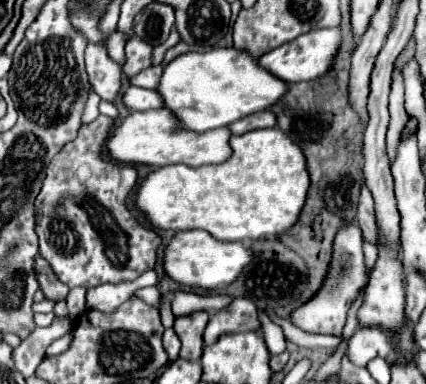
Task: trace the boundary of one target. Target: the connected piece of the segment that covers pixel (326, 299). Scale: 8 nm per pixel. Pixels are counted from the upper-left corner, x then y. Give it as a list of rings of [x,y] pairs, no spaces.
[[[350,224],[336,234],[332,264],[330,264],[328,276],[326,276],[320,292],[314,296],[314,300],[310,300],[308,304],[304,304],[292,312],[292,324],[306,332],[340,336],[344,322],[346,322],[346,312],[348,312],[350,304],[356,300],[358,290],[362,286],[366,286],[366,282],[368,282],[368,276],[364,270],[364,256],[362,256],[362,232],[356,224]]]

